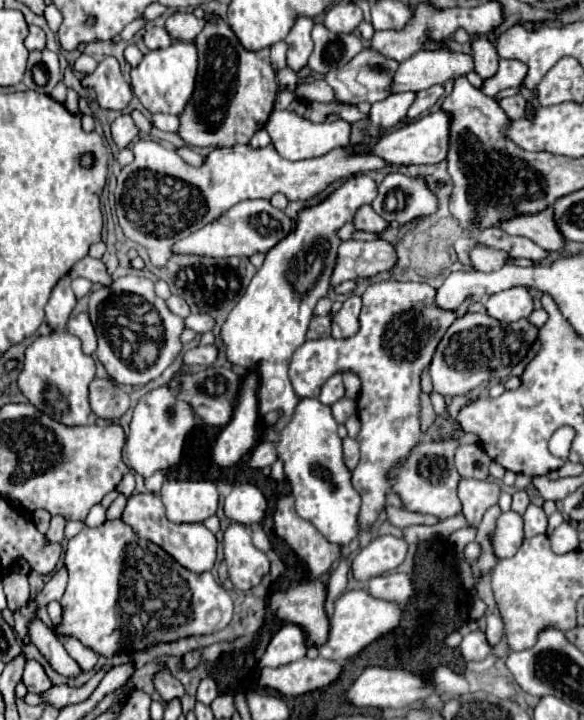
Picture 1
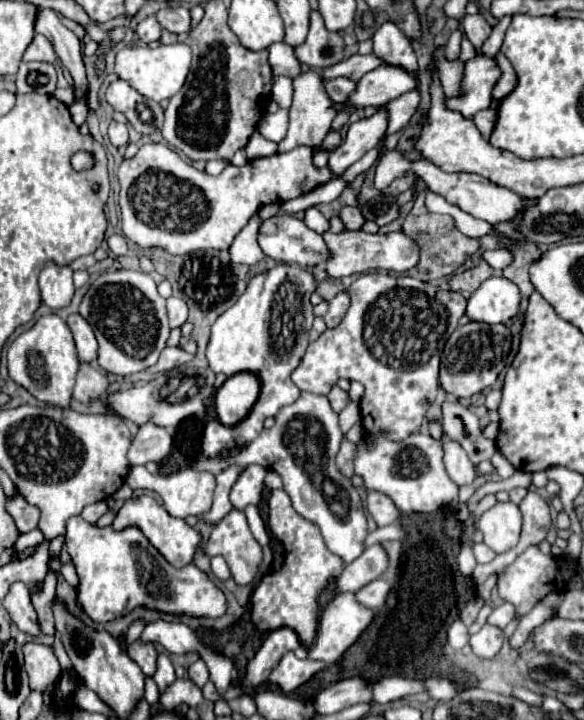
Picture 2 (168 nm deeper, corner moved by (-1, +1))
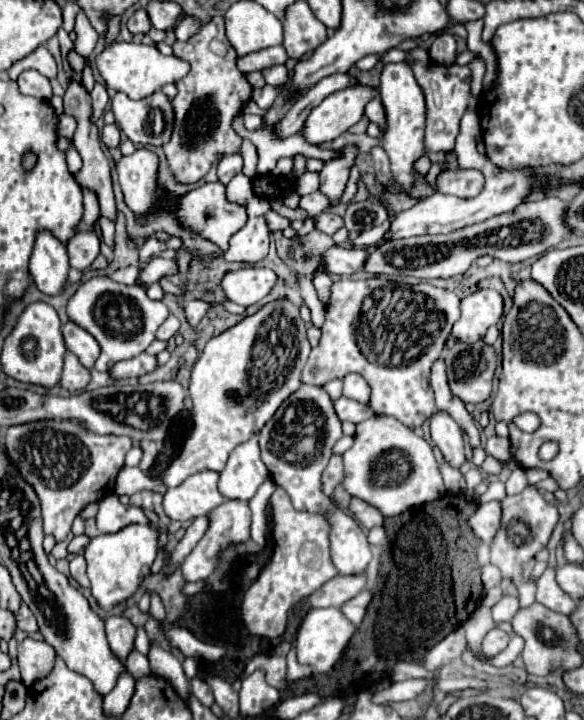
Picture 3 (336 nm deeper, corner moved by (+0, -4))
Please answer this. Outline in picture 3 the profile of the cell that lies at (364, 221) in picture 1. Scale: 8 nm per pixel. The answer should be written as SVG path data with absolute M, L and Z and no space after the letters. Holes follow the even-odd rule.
M322 212L322 214L316 216L316 230L324 232L324 234L328 234L328 236L334 234L342 224L344 224L342 218L336 216L336 214L332 214L332 212Z

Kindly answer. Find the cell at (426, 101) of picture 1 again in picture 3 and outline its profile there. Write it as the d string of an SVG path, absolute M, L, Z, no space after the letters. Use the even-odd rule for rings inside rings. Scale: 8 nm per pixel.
M378 96L372 98L372 100L366 104L366 112L364 112L364 114L370 118L370 122L376 122L376 124L384 130L386 116L384 116L384 108L382 108L382 102L380 102Z

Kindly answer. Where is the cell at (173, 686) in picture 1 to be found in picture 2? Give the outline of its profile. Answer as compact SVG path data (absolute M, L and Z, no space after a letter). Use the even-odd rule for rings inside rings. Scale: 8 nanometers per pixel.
M133 643L129 649L127 649L129 657L143 669L143 673L147 677L153 677L155 671L157 671L157 649L153 647L153 643L147 643L147 645L141 645L141 643Z

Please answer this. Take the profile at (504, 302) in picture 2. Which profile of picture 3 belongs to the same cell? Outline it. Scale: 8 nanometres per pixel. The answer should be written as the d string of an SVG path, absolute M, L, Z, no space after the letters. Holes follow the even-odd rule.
M478 290L462 298L462 316L452 326L450 338L472 344L484 338L486 330L500 322L504 314L502 296L496 290Z

